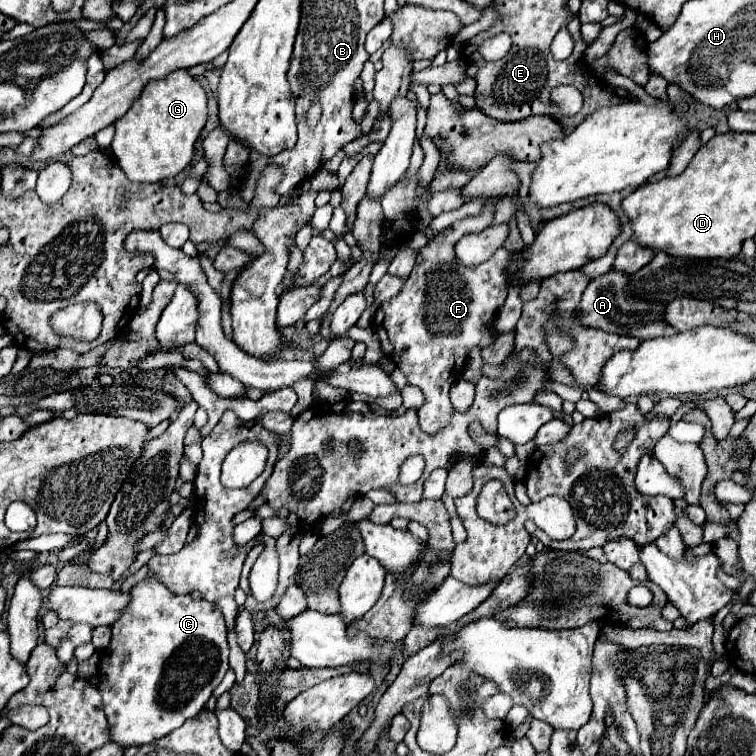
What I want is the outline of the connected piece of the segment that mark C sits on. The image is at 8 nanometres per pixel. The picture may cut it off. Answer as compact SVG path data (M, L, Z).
M154 578L138 582L130 590L130 596L132 602L112 626L112 640L102 652L98 676L98 690L102 694L112 742L118 742L124 748L158 740L182 726L188 718L194 718L206 706L210 694L230 668L226 622L218 606L206 600L194 602L190 596L174 594Z

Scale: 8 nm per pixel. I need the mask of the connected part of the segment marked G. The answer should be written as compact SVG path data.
M176 70L162 80L150 80L142 90L140 98L130 106L130 110L122 118L118 118L118 122L114 122L116 134L112 140L112 152L116 156L118 166L132 182L142 184L162 182L166 178L178 176L190 166L190 160L194 158L194 144L206 122L208 122L208 100L202 84L196 78L192 78L186 70Z

